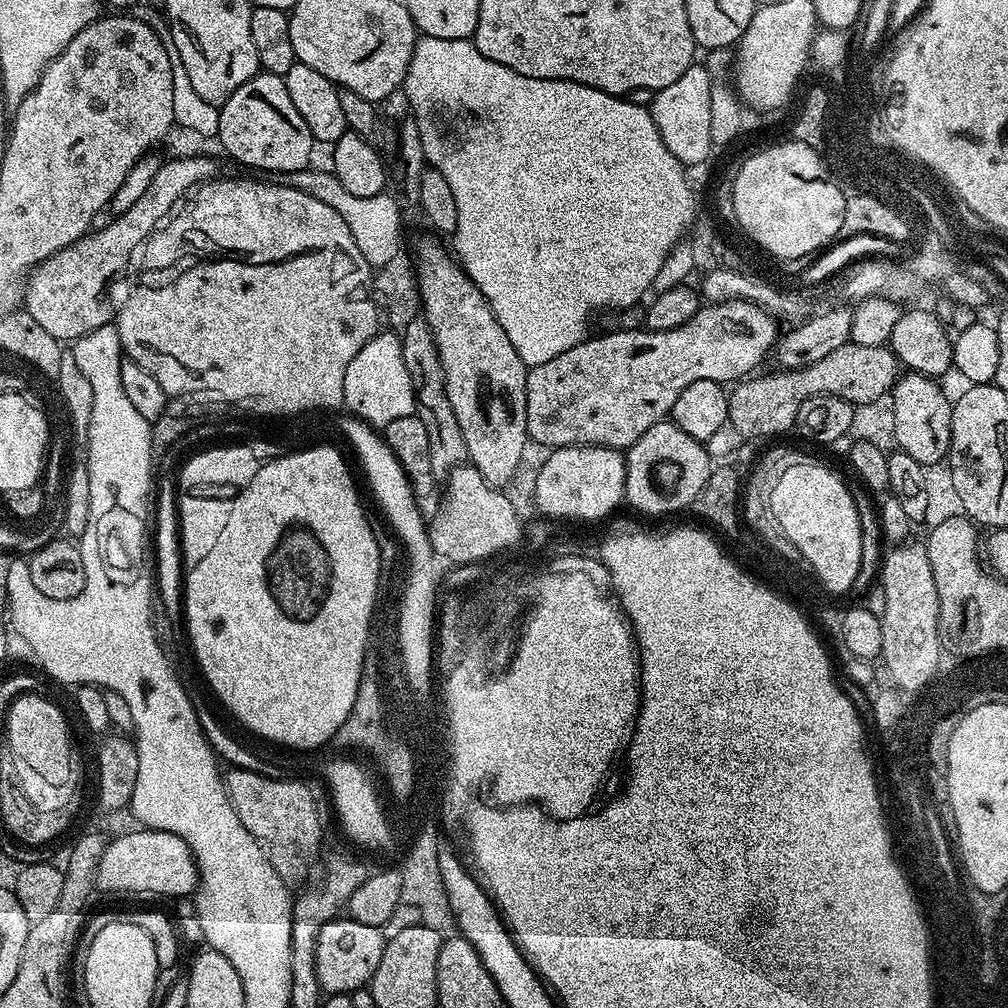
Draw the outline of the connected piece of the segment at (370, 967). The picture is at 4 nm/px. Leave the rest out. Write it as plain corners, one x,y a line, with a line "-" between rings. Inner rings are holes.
351,918
326,922
326,926
318,930
316,943
316,973
321,993
343,996
365,987
374,970
378,970
378,962
382,962
385,943
385,933
374,926
362,926
362,922

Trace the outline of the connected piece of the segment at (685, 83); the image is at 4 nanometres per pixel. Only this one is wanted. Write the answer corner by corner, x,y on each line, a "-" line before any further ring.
694,62
686,70
686,74
678,78
678,82
670,82
670,86
660,89
651,97
650,111
666,142
666,150
670,150
670,154
674,154
674,158
678,158
685,166
702,163
714,151
710,138
713,83
709,69
703,63

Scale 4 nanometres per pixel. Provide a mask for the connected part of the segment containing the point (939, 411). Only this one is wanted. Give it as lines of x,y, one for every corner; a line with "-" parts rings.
905,371
897,379
890,393
890,405
894,414
894,434
899,451
910,454
920,464
939,464
948,455
952,437
953,401
939,388
931,376

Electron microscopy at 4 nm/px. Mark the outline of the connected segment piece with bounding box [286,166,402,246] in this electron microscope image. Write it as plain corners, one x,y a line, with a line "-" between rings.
316,166
303,168
300,172
289,172
286,176
286,183
290,188
297,188
330,206
350,226
354,234
354,242
358,246
401,246
400,238
400,204
394,197
388,196
387,191
374,194
374,198
357,198
350,194
338,182
338,178
331,170
319,172

